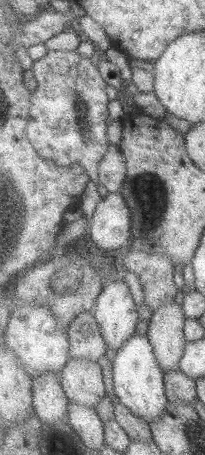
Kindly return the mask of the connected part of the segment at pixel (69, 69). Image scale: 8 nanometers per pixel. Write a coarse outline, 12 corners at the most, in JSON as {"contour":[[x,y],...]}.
{"contour":[[76,49],[34,62],[30,140],[102,185],[108,82]]}

